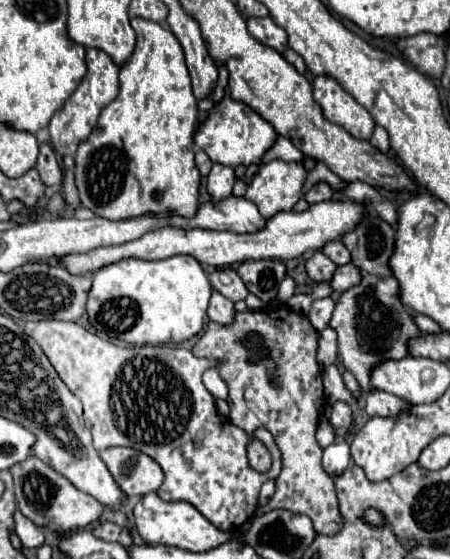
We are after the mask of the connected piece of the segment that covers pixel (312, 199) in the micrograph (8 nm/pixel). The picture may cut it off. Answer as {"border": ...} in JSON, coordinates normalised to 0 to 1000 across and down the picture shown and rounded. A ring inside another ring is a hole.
{"border":[[[700,327],[696,338],[678,349],[678,360],[687,363],[713,363],[713,360],[731,360],[740,349],[740,338],[731,327]]]}

